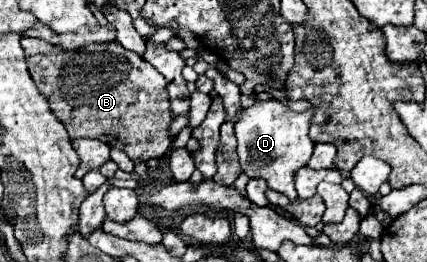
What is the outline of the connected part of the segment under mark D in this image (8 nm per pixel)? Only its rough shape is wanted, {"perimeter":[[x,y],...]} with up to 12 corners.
{"perimeter":[[274,97],[234,125],[242,171],[296,199],[314,111]]}

